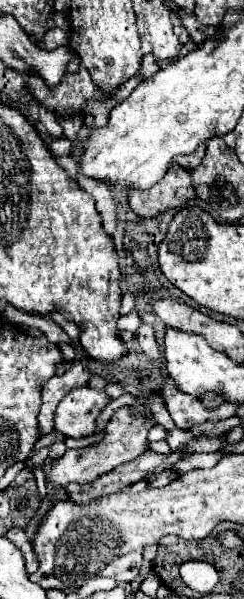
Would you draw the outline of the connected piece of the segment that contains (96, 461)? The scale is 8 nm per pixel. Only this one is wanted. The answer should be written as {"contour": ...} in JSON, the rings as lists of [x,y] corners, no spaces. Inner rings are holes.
{"contour":[[[128,406],[120,408],[112,420],[106,426],[106,436],[98,442],[98,444],[90,444],[84,448],[76,448],[76,450],[66,450],[66,454],[58,460],[52,462],[52,470],[48,474],[48,480],[54,486],[66,486],[70,482],[78,482],[78,484],[86,484],[96,480],[102,474],[112,472],[114,468],[118,468],[120,464],[126,464],[130,460],[136,460],[140,454],[144,454],[148,450],[148,430],[154,426],[152,418],[142,418],[142,416],[134,416],[132,410]]]}

